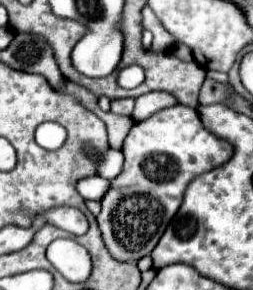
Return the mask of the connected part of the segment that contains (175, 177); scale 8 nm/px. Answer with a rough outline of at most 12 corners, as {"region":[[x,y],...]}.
{"region":[[173,105],[135,121],[97,217],[117,261],[161,239],[231,145]]}

